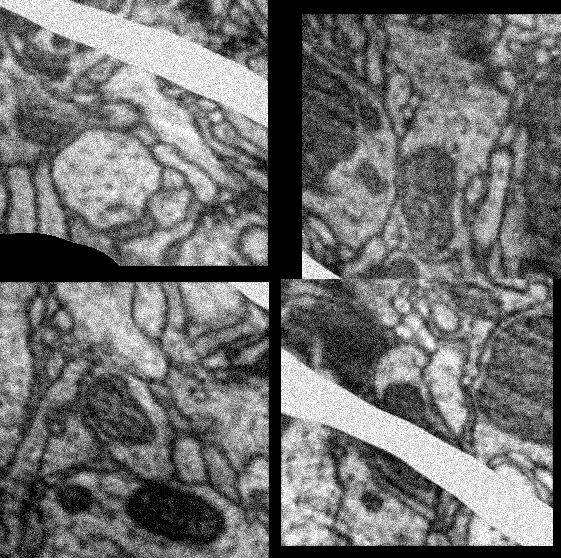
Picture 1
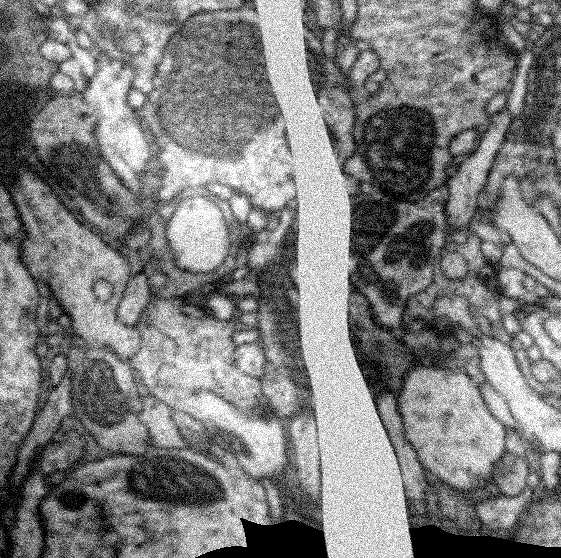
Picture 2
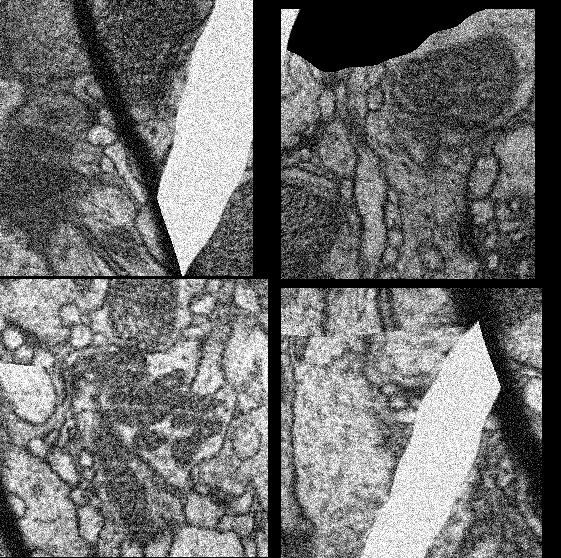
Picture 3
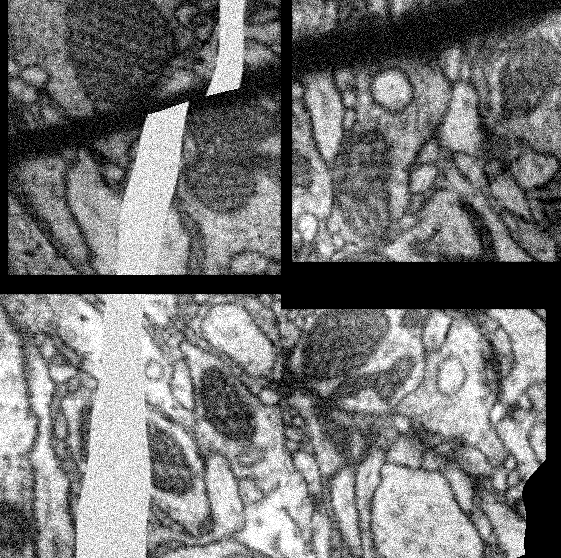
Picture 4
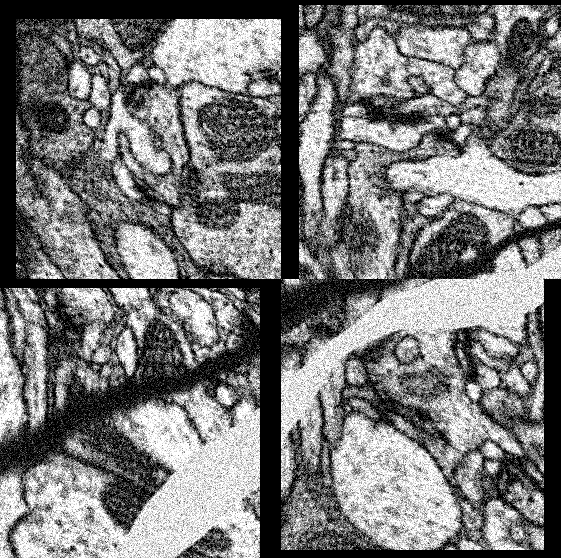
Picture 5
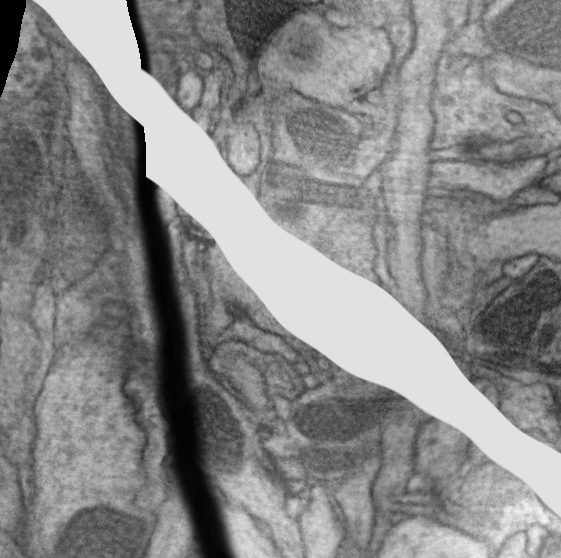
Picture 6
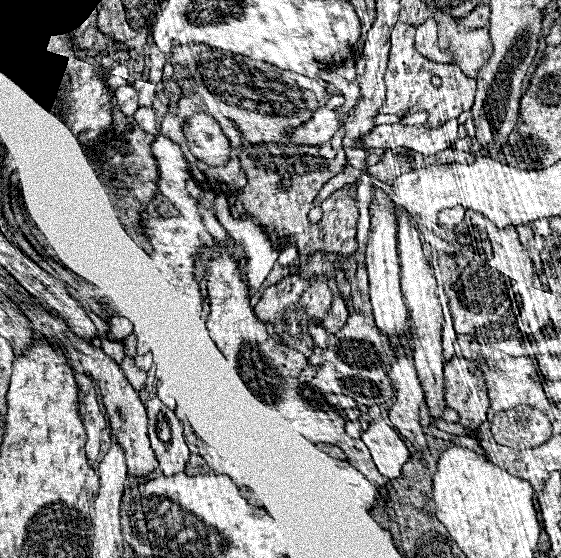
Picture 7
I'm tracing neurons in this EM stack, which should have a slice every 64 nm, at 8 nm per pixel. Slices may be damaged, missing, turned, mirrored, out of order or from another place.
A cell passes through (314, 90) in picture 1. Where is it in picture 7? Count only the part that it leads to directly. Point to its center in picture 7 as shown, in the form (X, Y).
(240, 99)

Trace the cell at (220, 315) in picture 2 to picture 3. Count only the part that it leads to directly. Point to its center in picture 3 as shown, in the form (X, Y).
(62, 463)

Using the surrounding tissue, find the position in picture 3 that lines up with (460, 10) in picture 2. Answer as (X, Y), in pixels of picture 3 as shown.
(447, 192)

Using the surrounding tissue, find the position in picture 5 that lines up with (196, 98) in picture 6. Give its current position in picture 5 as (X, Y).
(86, 90)

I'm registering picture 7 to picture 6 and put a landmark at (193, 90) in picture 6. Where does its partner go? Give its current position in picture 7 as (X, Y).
(129, 98)

